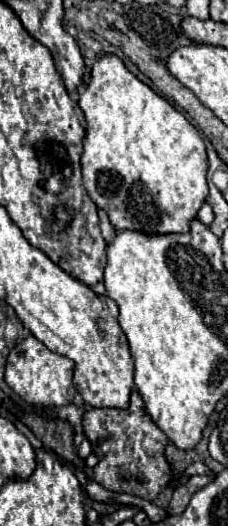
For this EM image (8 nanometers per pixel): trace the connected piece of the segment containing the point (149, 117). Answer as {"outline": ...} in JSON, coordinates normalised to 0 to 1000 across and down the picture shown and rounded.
{"outline":[[[500,105],[447,108],[404,127],[404,150],[351,181],[342,200],[386,234],[360,291],[360,348],[421,394],[474,405],[491,432],[509,439],[570,435],[640,447],[825,443],[833,420],[860,416],[912,375],[904,276],[825,226],[719,184],[605,154]]]}

